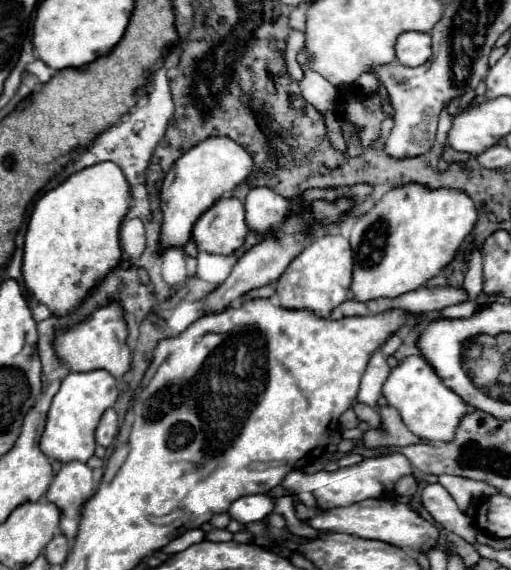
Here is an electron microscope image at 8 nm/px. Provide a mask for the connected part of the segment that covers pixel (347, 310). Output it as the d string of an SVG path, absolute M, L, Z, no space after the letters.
M346 300L342 302L334 312L332 312L332 318L344 318L344 316L366 316L368 314L368 308L364 302L358 302L358 300Z

